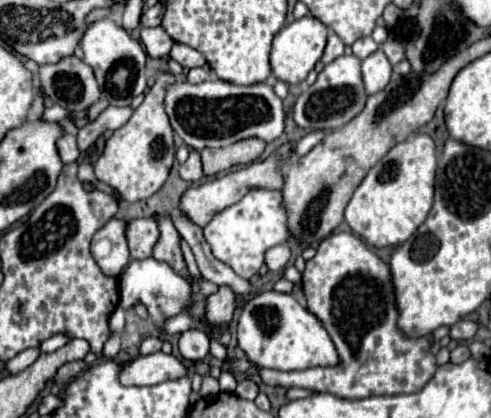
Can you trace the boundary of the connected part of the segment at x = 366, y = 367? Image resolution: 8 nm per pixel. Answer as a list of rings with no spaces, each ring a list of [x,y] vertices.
[[[332,233],[330,237],[322,239],[318,245],[316,255],[306,261],[306,269],[302,273],[302,285],[304,285],[304,295],[308,301],[310,313],[322,321],[322,327],[328,331],[330,339],[334,341],[334,347],[338,351],[340,363],[334,367],[310,367],[304,371],[274,371],[274,369],[262,369],[254,365],[250,359],[226,359],[219,367],[211,368],[211,375],[219,379],[221,373],[227,370],[248,371],[252,367],[258,369],[258,375],[266,385],[280,385],[280,387],[302,387],[308,391],[324,391],[332,393],[344,399],[364,399],[372,395],[402,395],[402,393],[416,393],[430,381],[430,377],[436,371],[436,359],[430,351],[432,347],[432,337],[406,337],[402,329],[398,329],[398,307],[396,307],[396,297],[394,297],[394,285],[390,277],[390,265],[384,263],[368,245],[352,235],[352,233]]]

